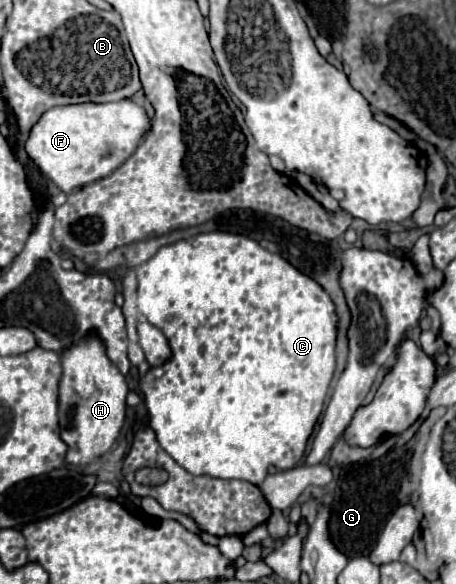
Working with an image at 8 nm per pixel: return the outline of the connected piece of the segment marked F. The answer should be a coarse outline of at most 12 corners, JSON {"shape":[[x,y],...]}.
{"shape":[[131,100],[57,106],[25,150],[69,194],[135,152]]}

